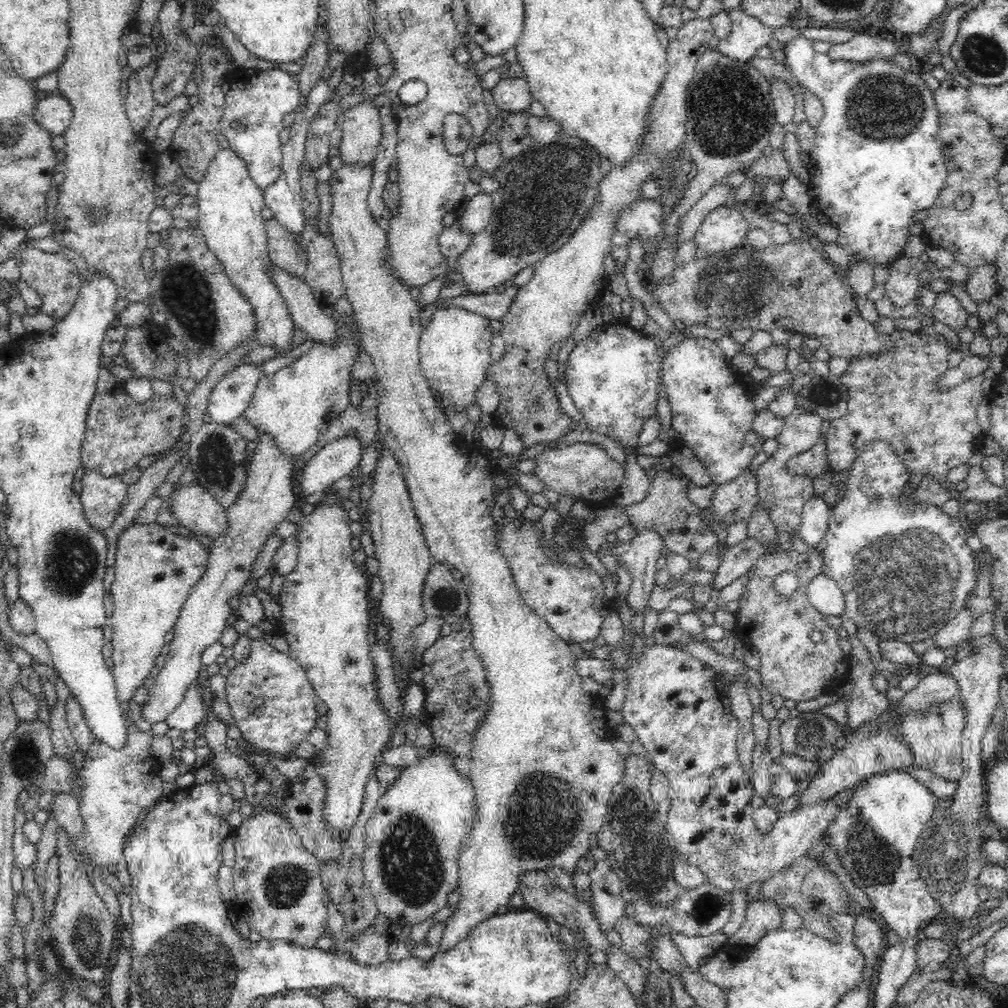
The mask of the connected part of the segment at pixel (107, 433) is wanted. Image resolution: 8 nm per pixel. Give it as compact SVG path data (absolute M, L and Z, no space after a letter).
M102 366L95 398L88 408L87 427L81 446L81 461L85 468L110 478L137 466L148 454L158 454L176 442L181 431L184 408L174 395L171 398L154 394L149 403L138 403L116 374Z

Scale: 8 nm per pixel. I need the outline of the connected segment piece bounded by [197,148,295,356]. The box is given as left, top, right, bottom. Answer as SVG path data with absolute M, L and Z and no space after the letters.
M231 148L219 149L209 161L206 176L199 182L197 194L199 200L199 213L197 216L199 230L202 230L210 251L223 265L224 271L230 278L231 284L246 297L254 308L257 320L255 339L262 346L273 346L279 350L278 354L286 355L294 347L291 344L292 333L295 329L292 315L288 305L282 299L278 287L274 285L270 277L270 255L268 255L268 234L266 233L266 221L262 217L262 209L265 207L264 191L252 180L249 175L247 162L244 162Z

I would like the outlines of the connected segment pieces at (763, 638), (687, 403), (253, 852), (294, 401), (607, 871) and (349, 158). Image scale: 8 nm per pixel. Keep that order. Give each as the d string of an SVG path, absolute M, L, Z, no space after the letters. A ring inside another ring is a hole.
M781 543L769 545L764 553L755 560L749 568L749 580L742 596L739 598L739 607L736 611L737 624L735 636L743 644L752 644L760 652L759 673L762 674L764 686L774 695L796 703L806 702L820 696L820 694L835 693L838 684L851 677L852 661L846 656L838 644L842 633L828 625L825 616L818 612L807 597L807 584L823 572L823 563L820 554L816 552L798 553L790 545ZM793 572L799 578L799 587L791 595L780 595L774 587L774 582L780 574Z
M690 337L674 344L666 358L661 363L664 394L668 396L671 407L671 425L676 430L676 438L669 446L669 450L677 450L680 446L692 447L694 454L698 455L700 462L708 469L712 484L725 485L734 480L742 471L746 471L757 449L744 443L744 436L751 429L753 420L759 410L752 403L751 388L742 380L744 375L734 372L730 360L722 354L717 341L707 338Z
M263 810L258 815L249 816L237 829L233 830L232 837L235 841L236 849L236 861L233 865L233 887L235 888L237 898L234 907L233 914L243 916L246 922L249 924L249 928L256 930L261 934L261 938L270 940L282 940L287 943L302 947L302 948L314 948L316 941L326 929L327 923L327 910L328 907L322 901L323 894L326 893L323 885L322 868L323 862L320 861L316 856L312 855L306 848L303 848L301 837L291 827L288 820L284 820L284 816L277 815L272 810Z
M329 311L329 319L333 320L334 332L328 342L315 341L308 351L302 354L298 360L294 360L290 366L274 372L270 376L263 377L258 383L250 401L244 412L244 418L257 430L264 432L267 430L275 436L276 443L287 453L301 456L312 448L320 435L328 428L351 405L350 390L352 384L351 373L355 367L356 360L362 354L362 329L359 328L358 320L354 314L340 314Z
M596 861L588 872L589 887L592 889L593 918L598 921L602 933L615 928L615 924L625 914L628 904L622 899L622 881L612 863Z
M366 102L342 112L343 135L339 144L340 158L344 165L366 166L378 154L382 125L378 107Z

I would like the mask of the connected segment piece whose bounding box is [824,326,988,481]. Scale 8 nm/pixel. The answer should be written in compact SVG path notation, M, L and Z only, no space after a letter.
M902 326L899 329L897 328L891 334L891 348L896 347L896 352L894 354L889 355L860 355L856 356L855 359L849 360L849 370L846 375L838 377L839 380L842 380L842 383L848 387L848 404L847 404L847 413L836 420L831 420L831 424L829 430L825 433L824 437L827 440L827 453L829 465L836 472L843 471L844 468L848 468L849 465L853 463L853 457L857 455L858 449L861 448L861 445L865 443L865 441L872 441L873 438L883 438L885 441L890 441L890 444L894 445L894 448L898 450L898 452L902 453L902 457L904 459L904 464L907 465L907 468L912 472L916 472L916 474L921 474L923 477L928 477L930 479L936 479L936 481L945 480L946 475L949 470L952 468L956 468L956 466L960 466L962 464L967 464L968 460L976 454L976 451L982 449L983 441L986 437L986 433L982 432L978 423L976 423L976 410L978 410L978 406L980 406L980 401L983 397L988 395L988 391L986 389L986 384L988 383L985 374L978 375L978 382L980 382L980 388L978 388L978 396L974 398L974 396L968 396L968 398L960 398L960 386L964 386L964 384L956 385L952 389L944 389L939 385L939 379L943 375L944 372L949 370L948 366L948 355L950 352L948 341L944 336L938 334L927 335L927 334L916 334L907 330L906 327Z

